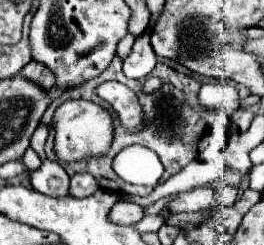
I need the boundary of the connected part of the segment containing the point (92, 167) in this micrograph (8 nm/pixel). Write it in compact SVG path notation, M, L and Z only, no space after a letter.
M115 55L115 59L109 63L109 67L107 67L101 75L97 75L95 79L89 79L87 83L83 83L83 87L73 87L71 91L63 91L63 93L49 105L39 125L51 123L55 109L68 99L87 99L94 101L95 91L93 91L93 89L95 89L99 83L107 81L107 79L115 79L115 81L125 83L131 91L137 93L139 105L143 107L143 117L145 117L145 123L147 123L147 125L145 125L145 131L135 131L135 133L131 133L131 131L127 131L127 129L121 125L121 121L117 119L115 135L113 135L113 145L111 145L111 149L109 149L109 153L107 153L105 157L93 159L93 161L89 161L89 163L87 163L87 161L85 161L85 163L80 162L81 164L83 163L83 165L80 165L80 163L78 163L78 165L63 165L63 167L65 167L64 169L75 173L75 171L83 171L83 167L85 167L85 171L91 173L91 175L97 177L97 179L113 179L113 181L115 181L115 183L103 183L103 185L107 185L105 189L115 191L115 193L129 193L129 195L141 195L141 197L145 197L145 195L149 195L149 193L153 191L151 187L135 187L135 185L129 185L129 183L121 183L121 179L115 175L115 171L113 171L113 167L111 167L111 161L113 161L113 157L115 157L121 149L125 149L125 147L129 147L129 145L143 145L143 147L153 149L153 151L159 155L159 159L161 159L161 163L163 163L163 167L165 167L165 173L163 173L163 177L161 177L161 183L167 181L171 175L179 173L187 163L191 163L191 161L197 157L197 143L199 143L201 135L199 135L199 137L189 135L189 77L187 77L187 75L179 75L177 71L173 71L171 67L167 67L167 65L163 65L163 63L157 63L157 65L155 65L155 69L151 71L151 77L159 77L159 79L163 81L163 85L161 85L155 93L145 93L145 91L143 91L145 77L139 79L139 81L129 81L129 79L125 79L125 75L123 75L123 71L121 71L121 59L119 59L119 55Z

